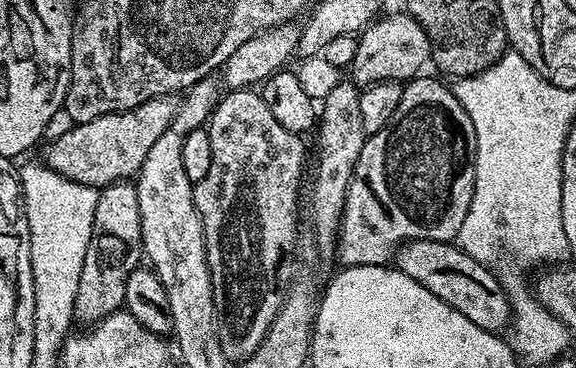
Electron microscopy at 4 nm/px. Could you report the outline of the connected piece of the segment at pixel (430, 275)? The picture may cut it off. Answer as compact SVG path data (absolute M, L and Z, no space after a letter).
M404 241L393 254L393 265L409 275L409 279L417 279L425 291L433 291L437 299L461 311L461 315L477 323L477 327L490 333L499 333L508 328L513 314L502 280L486 265L465 255L458 244L449 241Z

